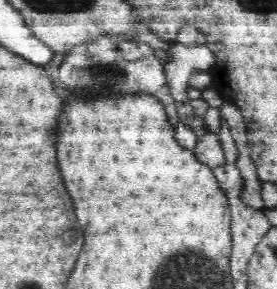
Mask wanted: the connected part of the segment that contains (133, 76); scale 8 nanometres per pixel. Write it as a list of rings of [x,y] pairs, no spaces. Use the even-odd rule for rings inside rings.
[[[99,36],[95,40],[87,40],[68,50],[59,67],[59,82],[75,98],[85,100],[125,94],[150,94],[158,97],[165,105],[171,125],[176,126],[180,121],[177,102],[170,93],[164,62],[155,57],[153,49],[153,45],[129,41],[119,36]]]

